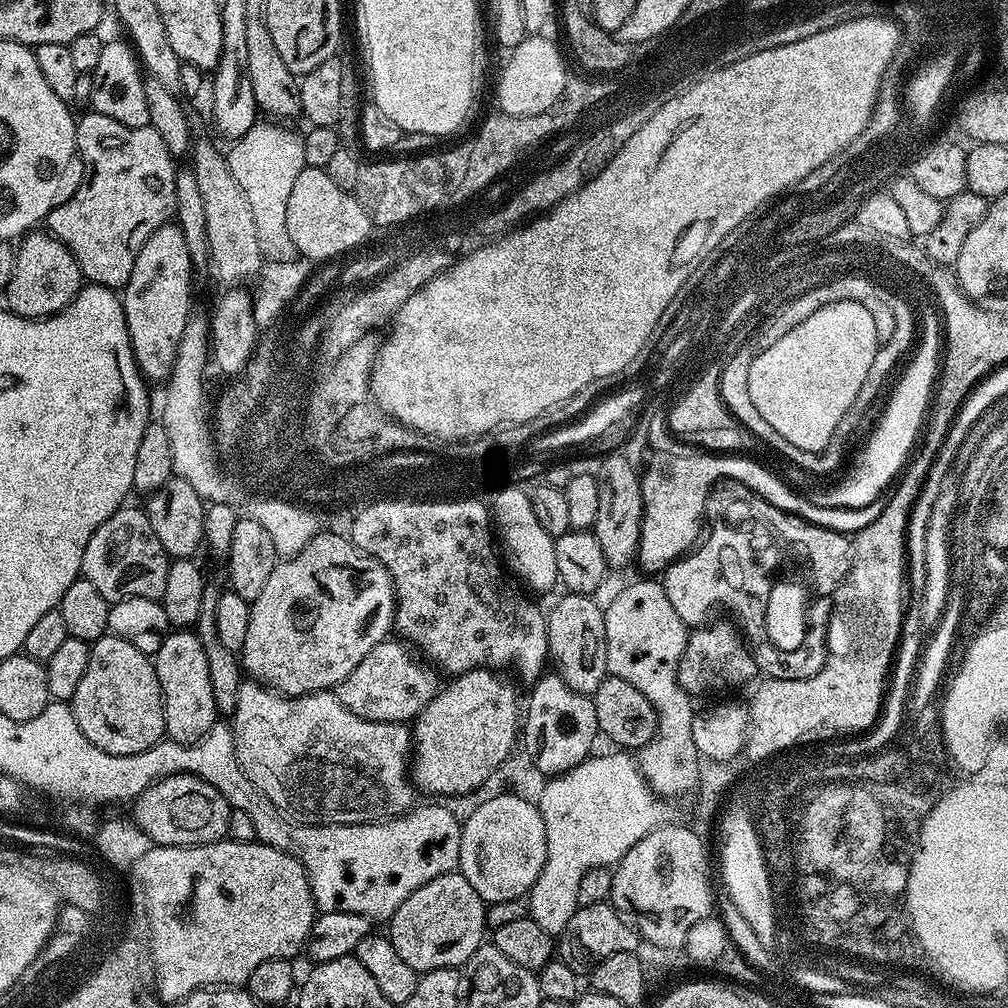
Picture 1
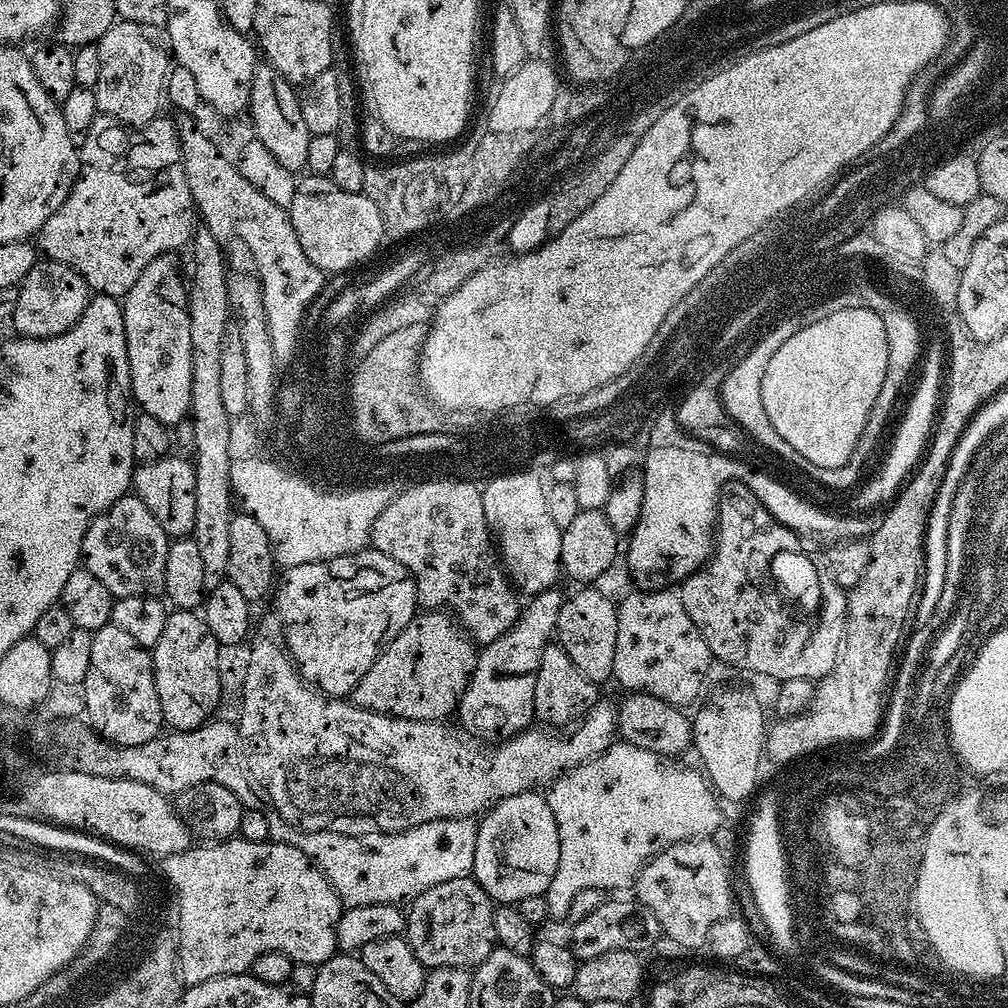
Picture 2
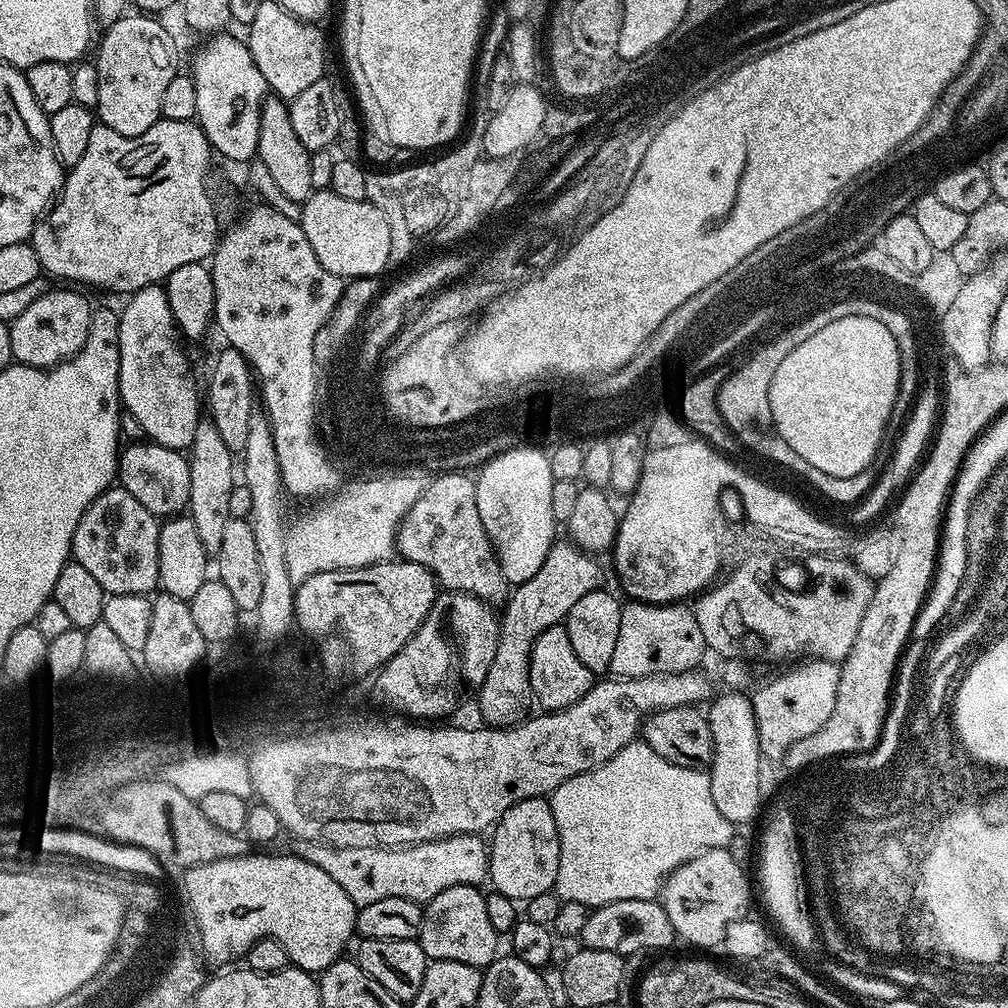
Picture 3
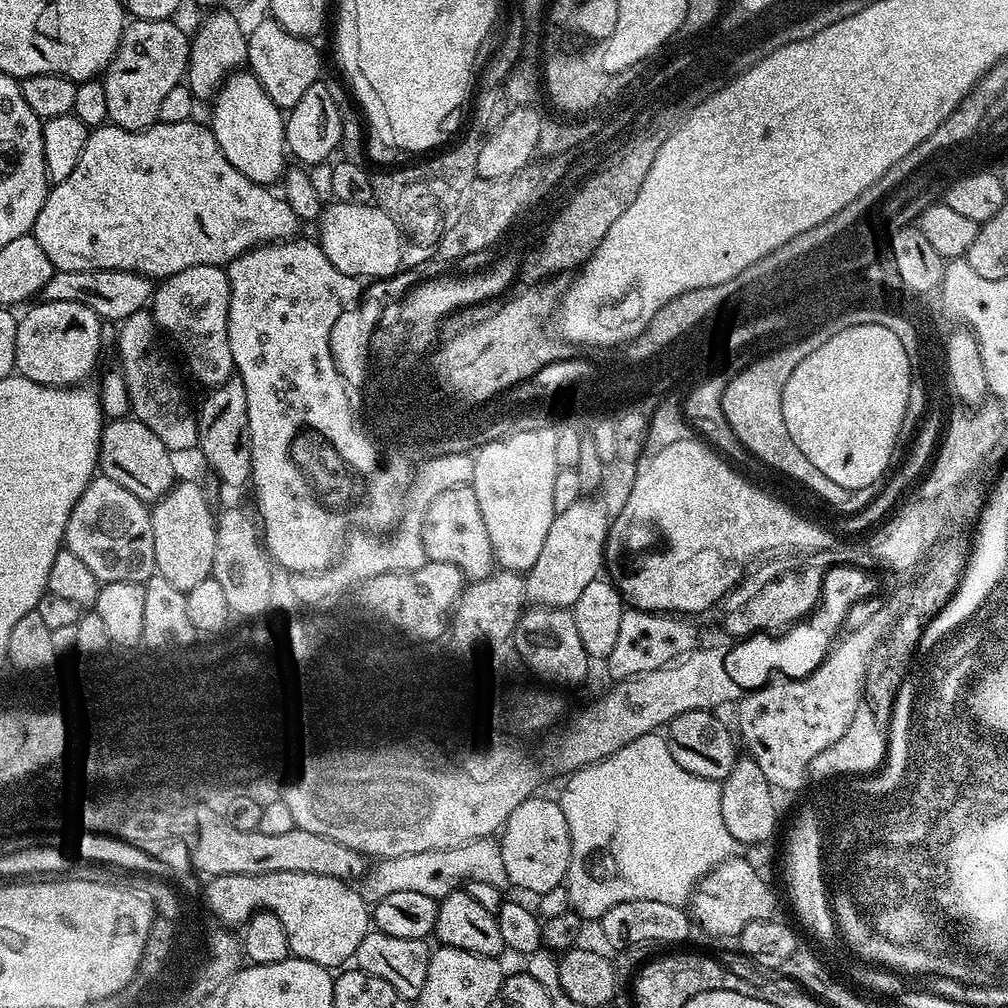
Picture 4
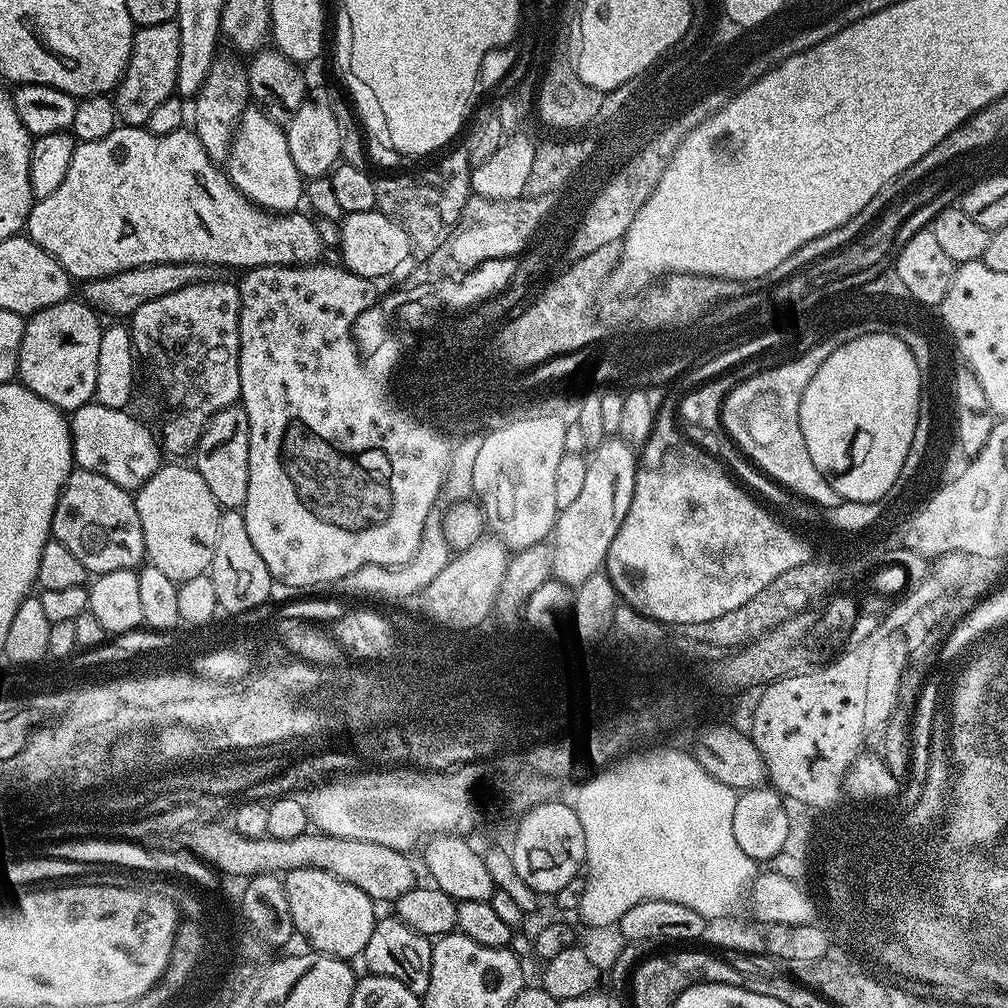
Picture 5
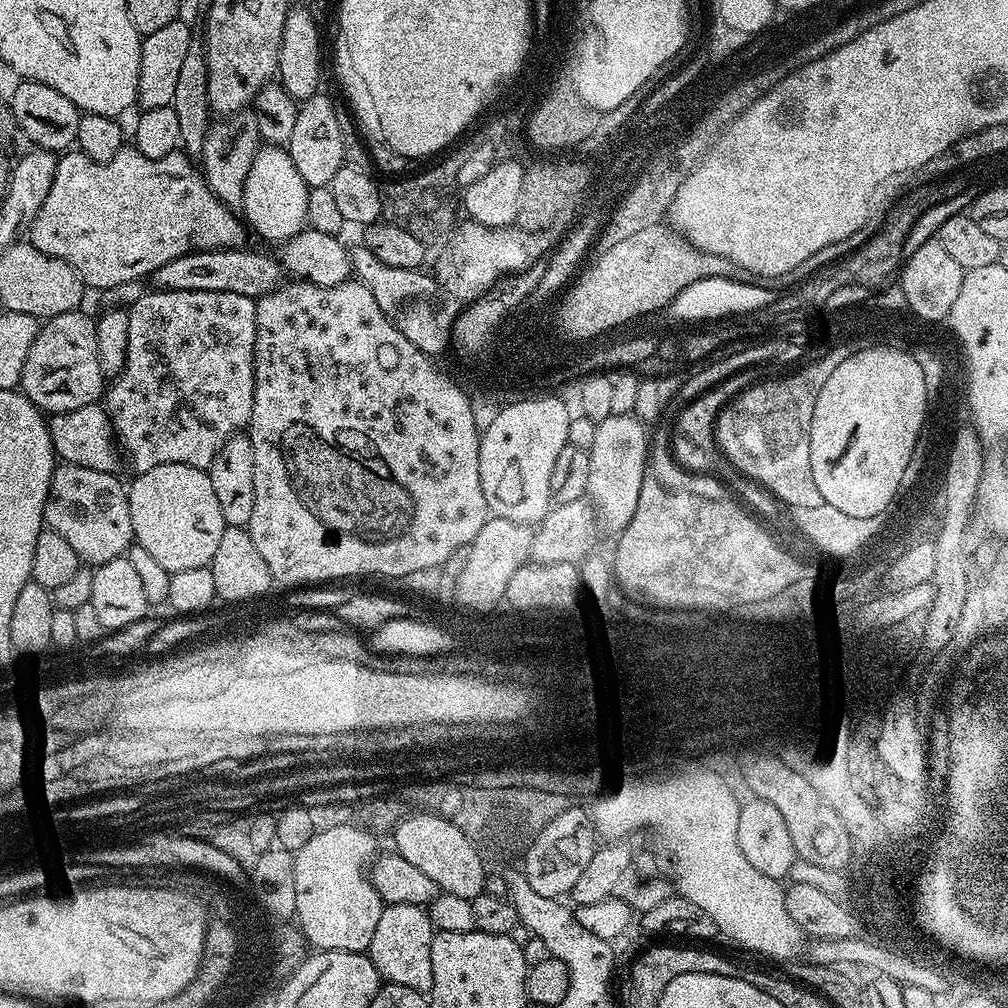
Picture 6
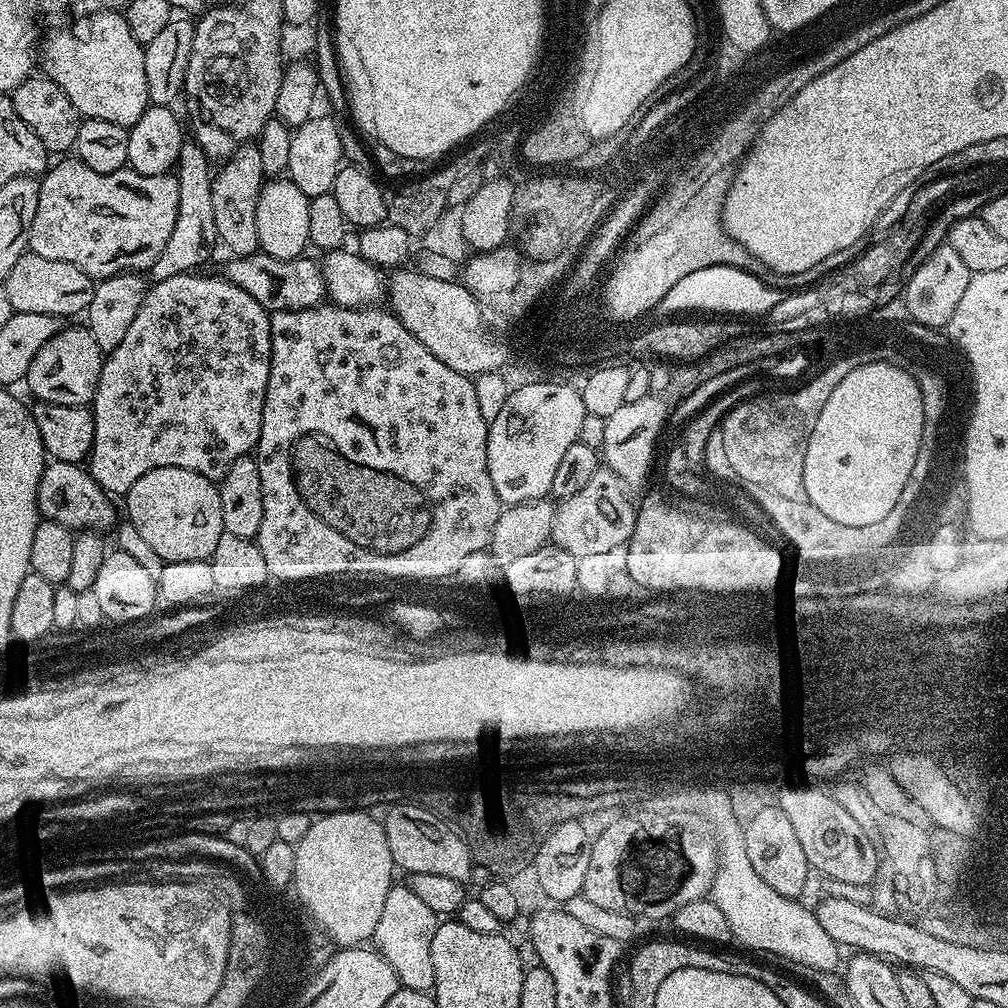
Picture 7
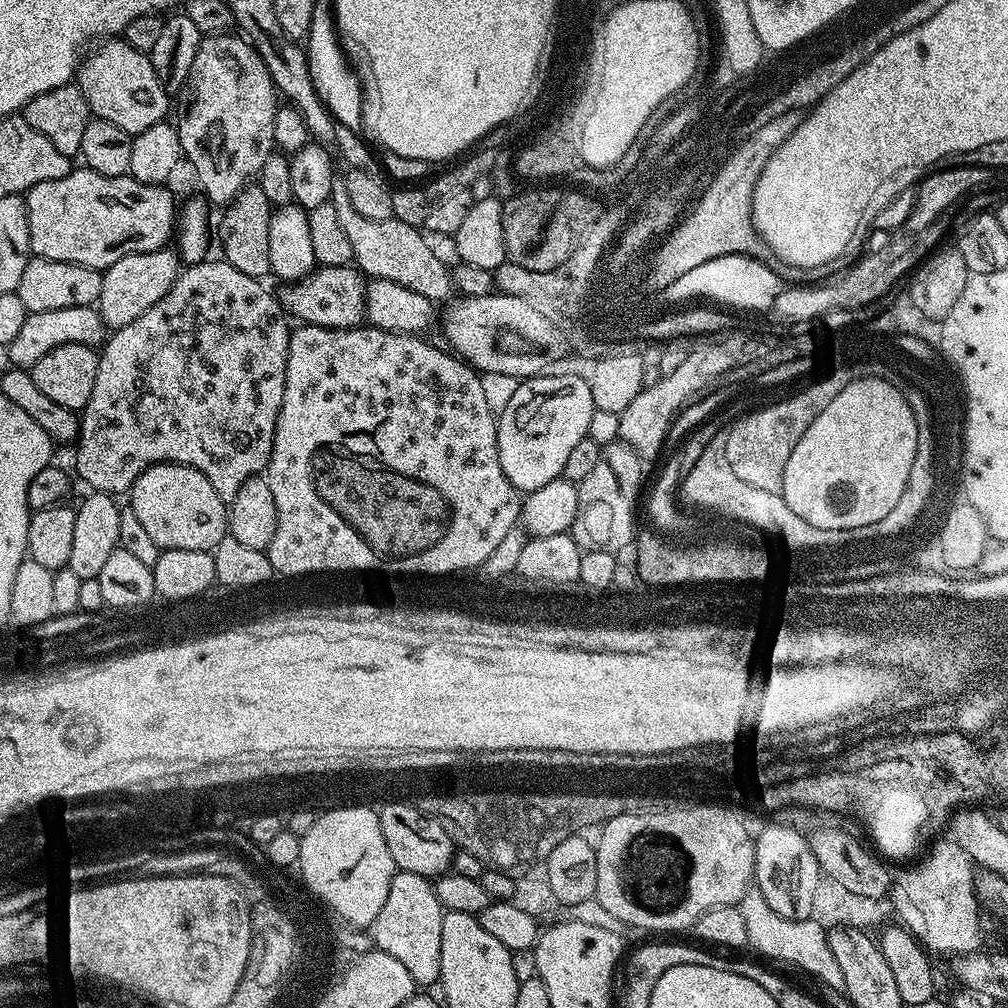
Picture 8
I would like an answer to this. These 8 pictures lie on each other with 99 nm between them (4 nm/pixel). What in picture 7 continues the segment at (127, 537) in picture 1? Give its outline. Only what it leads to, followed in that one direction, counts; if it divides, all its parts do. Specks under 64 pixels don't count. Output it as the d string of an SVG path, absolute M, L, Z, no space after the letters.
M57 460L45 463L44 473L38 482L36 499L39 515L44 520L52 520L73 530L100 530L96 528L108 527L111 529L117 523L116 508L111 502L113 503L109 493L103 492L98 482L94 482L87 467Z

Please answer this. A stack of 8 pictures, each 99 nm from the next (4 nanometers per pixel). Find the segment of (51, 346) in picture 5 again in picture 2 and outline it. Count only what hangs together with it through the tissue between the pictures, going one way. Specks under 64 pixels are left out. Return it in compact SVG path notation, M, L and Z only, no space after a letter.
M37 259L30 274L26 274L26 278L18 285L18 302L14 302L11 327L16 327L20 336L35 340L54 338L76 325L89 299L90 289L82 274L57 260Z

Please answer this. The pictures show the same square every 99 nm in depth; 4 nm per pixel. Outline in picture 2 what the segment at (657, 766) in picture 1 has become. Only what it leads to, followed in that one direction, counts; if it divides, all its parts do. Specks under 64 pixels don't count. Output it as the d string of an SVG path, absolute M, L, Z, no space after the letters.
M664 589L662 591L648 591L642 592L639 590L633 591L622 602L617 603L618 614L618 637L614 652L614 670L613 679L616 682L620 682L627 691L642 691L648 692L652 696L662 698L667 704L672 704L679 708L688 708L698 696L702 682L704 683L707 677L708 669L712 663L712 655L709 650L709 646L706 645L706 640L701 634L701 631L691 621L690 616L686 613L685 607L682 606L679 593L672 591L671 589Z

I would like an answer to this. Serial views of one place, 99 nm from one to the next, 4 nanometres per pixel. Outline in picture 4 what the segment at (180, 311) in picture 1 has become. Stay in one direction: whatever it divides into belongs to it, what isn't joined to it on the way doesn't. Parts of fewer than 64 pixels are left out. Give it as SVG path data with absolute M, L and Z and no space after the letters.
M151 311L130 314L130 318L123 320L119 328L120 337L116 344L120 347L120 369L125 376L131 415L154 431L162 444L174 454L193 451L199 443L195 415L188 414L172 368L160 353L160 344L156 341L158 329Z

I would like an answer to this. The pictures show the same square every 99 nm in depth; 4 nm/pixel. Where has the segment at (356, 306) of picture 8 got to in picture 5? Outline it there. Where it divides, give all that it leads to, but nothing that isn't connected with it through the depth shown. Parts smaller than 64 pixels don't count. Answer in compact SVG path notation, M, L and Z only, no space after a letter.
M158 262L138 266L130 270L122 270L113 276L103 276L93 280L83 281L82 299L97 313L109 312L112 318L131 317L138 306L146 302L154 302L154 298L163 298L165 294L174 294L174 290L182 290L182 286L200 284L204 280L215 280L218 276L218 268L215 264L199 264L198 262Z

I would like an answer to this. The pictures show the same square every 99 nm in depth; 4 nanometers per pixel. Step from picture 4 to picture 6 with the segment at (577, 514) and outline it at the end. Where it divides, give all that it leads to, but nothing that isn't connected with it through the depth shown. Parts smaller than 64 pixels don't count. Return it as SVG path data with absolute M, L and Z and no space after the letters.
M608 416L597 423L594 446L588 451L590 482L587 499L594 505L599 519L608 520L613 530L624 528L634 518L638 494L642 494L644 463L650 447L649 430L636 416Z

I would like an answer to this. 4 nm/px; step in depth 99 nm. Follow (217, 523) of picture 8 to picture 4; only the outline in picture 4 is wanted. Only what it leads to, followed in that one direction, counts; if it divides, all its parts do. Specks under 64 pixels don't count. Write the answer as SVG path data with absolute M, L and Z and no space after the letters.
M181 479L179 482L172 485L172 488L166 495L155 501L151 505L150 511L152 513L152 529L154 530L154 562L156 563L156 575L162 578L167 578L168 581L175 586L177 590L189 592L194 590L194 586L198 586L198 582L206 582L206 578L212 574L212 567L214 566L214 538L216 537L216 516L214 511L208 506L208 498L204 494L203 490L199 488L192 480Z

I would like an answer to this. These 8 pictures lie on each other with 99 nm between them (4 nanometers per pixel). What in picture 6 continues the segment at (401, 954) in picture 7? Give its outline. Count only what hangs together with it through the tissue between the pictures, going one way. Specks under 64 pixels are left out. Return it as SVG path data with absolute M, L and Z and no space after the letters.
M384 904L366 955L387 983L410 986L410 990L428 994L431 993L434 982L434 966L430 962L433 935L432 920L421 905Z

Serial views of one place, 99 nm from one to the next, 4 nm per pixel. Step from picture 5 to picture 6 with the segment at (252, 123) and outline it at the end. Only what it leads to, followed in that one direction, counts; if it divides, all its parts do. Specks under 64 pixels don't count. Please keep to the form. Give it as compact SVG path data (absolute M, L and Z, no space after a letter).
M264 146L246 174L242 216L247 227L252 228L264 240L283 242L306 227L306 198L308 183L298 174L287 151L280 146Z

